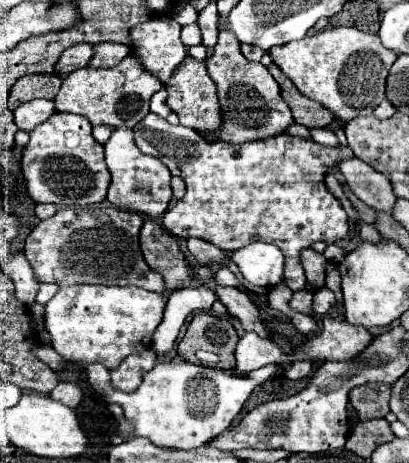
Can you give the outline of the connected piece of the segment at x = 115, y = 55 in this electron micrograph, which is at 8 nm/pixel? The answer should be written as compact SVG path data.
M99 43L95 45L95 55L91 67L115 67L129 55L129 45L121 43Z

